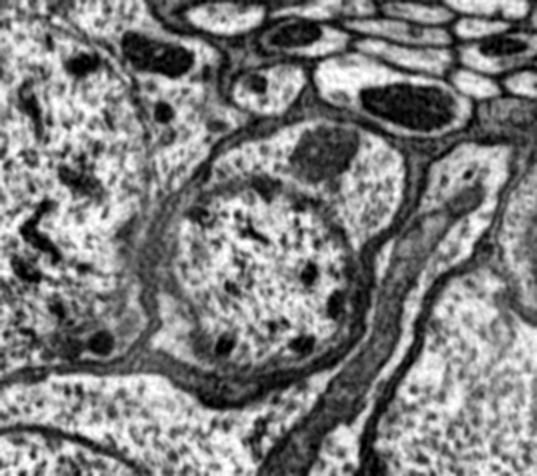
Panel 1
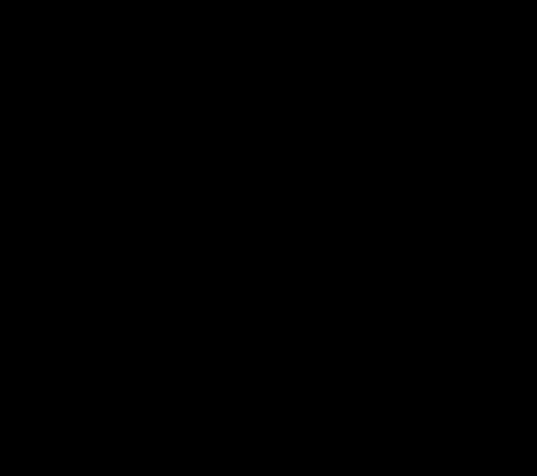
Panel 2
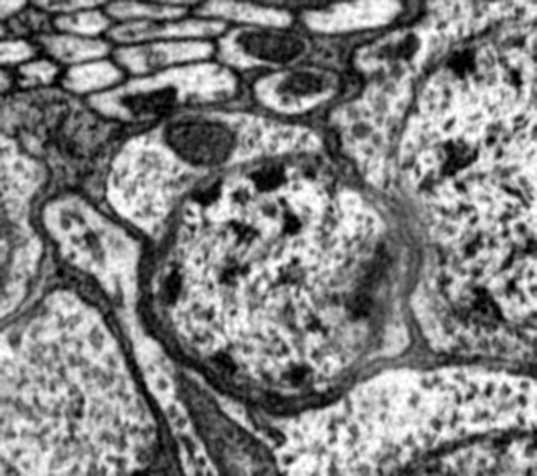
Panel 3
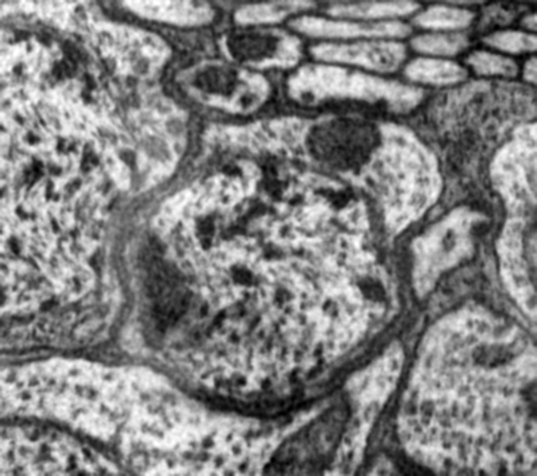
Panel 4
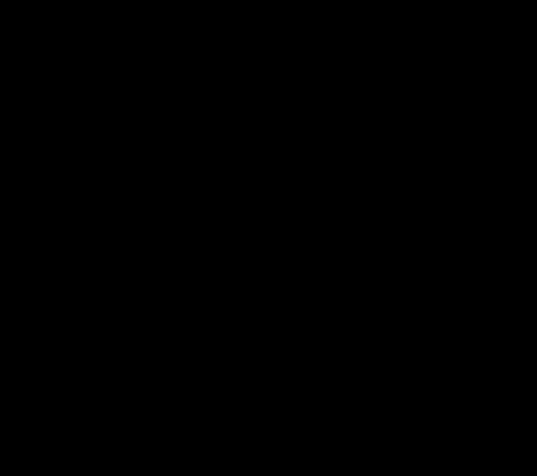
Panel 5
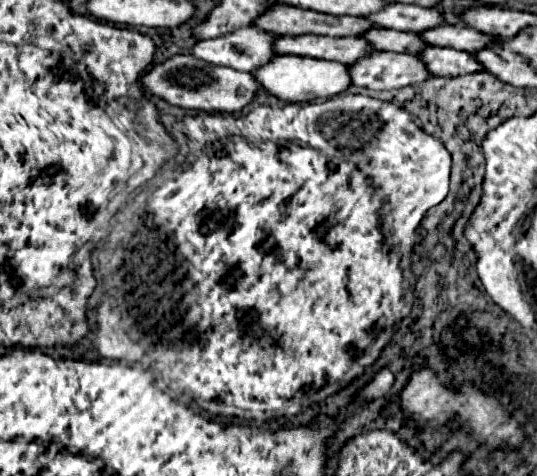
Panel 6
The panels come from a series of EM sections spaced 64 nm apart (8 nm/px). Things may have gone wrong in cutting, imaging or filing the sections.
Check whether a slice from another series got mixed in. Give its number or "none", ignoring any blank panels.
none

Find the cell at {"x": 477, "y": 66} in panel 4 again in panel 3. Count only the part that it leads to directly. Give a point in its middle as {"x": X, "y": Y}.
{"x": 37, "y": 72}

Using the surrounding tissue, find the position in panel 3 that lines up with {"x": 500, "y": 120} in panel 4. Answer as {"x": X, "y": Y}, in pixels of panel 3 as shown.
{"x": 41, "y": 126}

